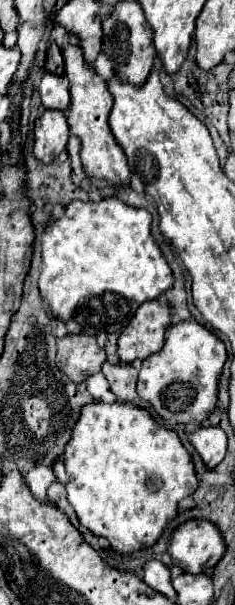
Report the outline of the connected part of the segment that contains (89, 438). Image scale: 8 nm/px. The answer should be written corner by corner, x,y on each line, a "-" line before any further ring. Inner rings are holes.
93,403
83,407
83,415
75,425
71,443
65,451
67,469
67,499
73,505
79,523
97,537
105,537
115,553
131,555
153,547
167,525
177,519
181,499
193,495
199,481
191,455
183,447
179,435
167,427
157,425
149,411
133,407
131,403

